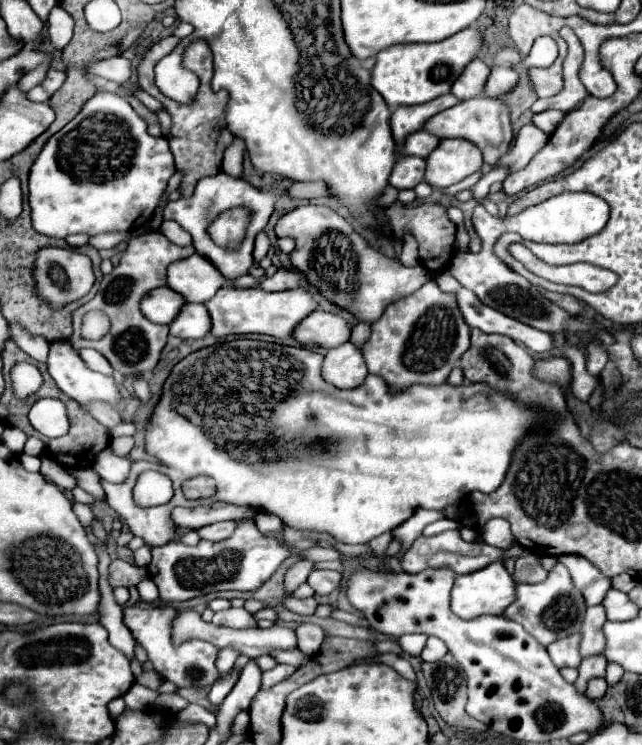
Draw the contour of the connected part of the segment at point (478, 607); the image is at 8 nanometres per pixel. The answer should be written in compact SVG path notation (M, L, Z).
M495 562L489 564L487 568L455 578L455 586L451 590L451 612L463 620L481 614L503 614L505 606L509 606L509 602L513 600L515 600L515 580L501 562Z

